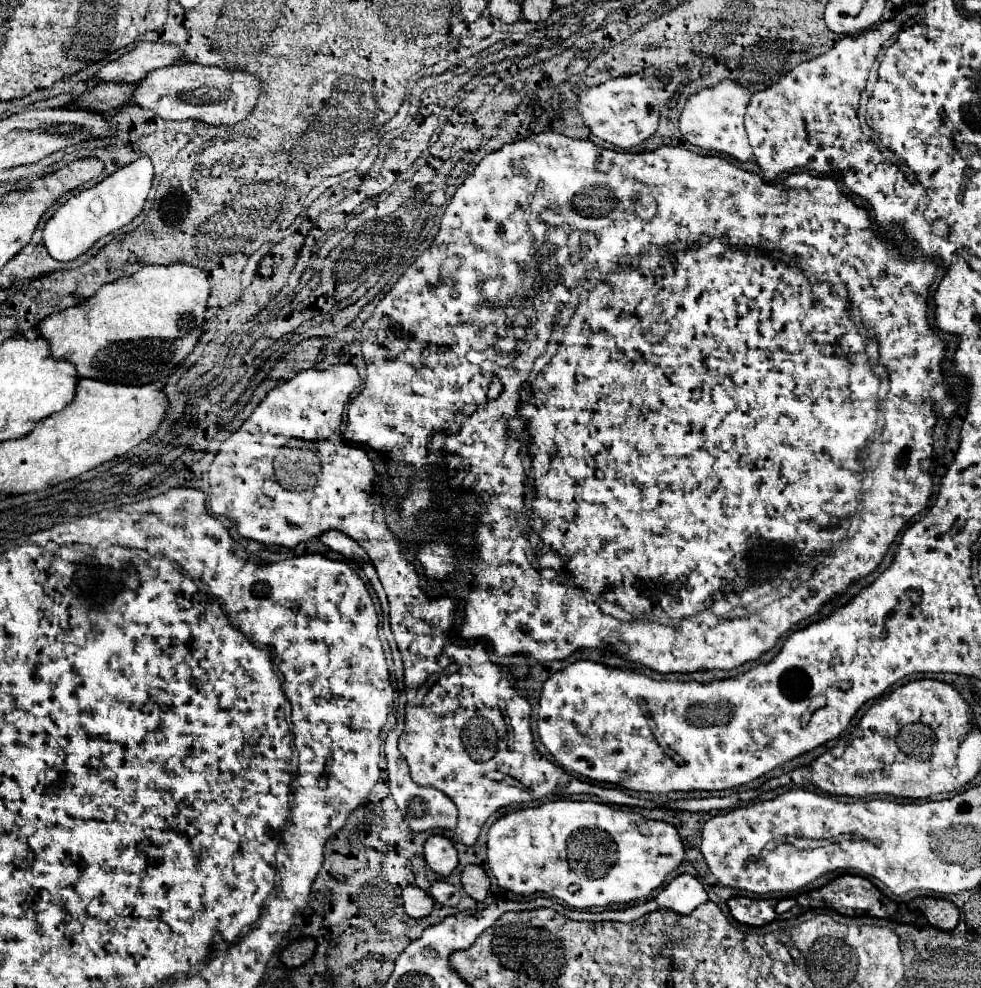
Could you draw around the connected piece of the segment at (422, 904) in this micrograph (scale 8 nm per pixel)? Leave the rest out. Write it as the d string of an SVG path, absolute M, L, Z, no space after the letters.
M407 885L403 889L403 903L405 903L405 911L409 917L421 919L421 917L427 917L431 913L435 899L431 895L427 895L421 887Z

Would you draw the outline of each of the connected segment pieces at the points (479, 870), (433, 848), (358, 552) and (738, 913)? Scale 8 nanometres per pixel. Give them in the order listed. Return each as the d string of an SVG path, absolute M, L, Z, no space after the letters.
M467 865L461 873L461 887L475 901L483 901L489 893L491 881L481 865Z
M431 835L425 841L425 861L431 871L439 875L449 875L457 867L457 851L447 837Z
M327 531L319 539L321 539L321 543L325 543L329 549L333 549L339 555L345 555L345 557L367 557L367 553L351 537L347 537L341 531Z
M731 897L727 901L729 911L737 923L751 925L751 927L763 927L775 919L779 919L779 913L775 911L775 899L749 899L749 897Z

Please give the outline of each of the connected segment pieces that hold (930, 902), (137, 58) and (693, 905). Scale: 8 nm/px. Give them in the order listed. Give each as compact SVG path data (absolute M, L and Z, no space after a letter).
M925 897L923 899L923 907L921 907L923 915L927 917L927 921L941 931L951 931L957 927L959 921L959 909L955 903L947 901L947 899L935 899L935 897Z
M137 43L129 53L121 55L117 61L105 65L97 77L101 81L121 81L139 83L149 71L167 67L183 59L183 49L173 43Z
M683 873L675 877L655 899L647 901L647 913L655 909L671 909L671 911L677 911L679 915L689 915L707 899L709 897L703 885L695 877Z

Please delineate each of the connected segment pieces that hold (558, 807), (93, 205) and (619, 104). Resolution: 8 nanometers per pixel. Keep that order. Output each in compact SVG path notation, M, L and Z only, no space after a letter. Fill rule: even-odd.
M551 801L497 819L487 835L487 859L501 889L515 895L547 893L575 909L607 907L649 897L685 857L677 829L665 821L651 821L635 811L613 809L591 801Z
M141 157L135 163L117 169L101 183L71 197L45 223L43 239L49 255L57 261L65 261L65 263L73 261L79 255L87 253L93 247L93 243L99 241L101 237L129 225L143 211L147 193L151 189L151 181L153 181L153 163L151 159Z
M639 75L611 79L603 85L587 89L577 99L577 111L583 119L583 123L589 127L589 131L595 137L599 137L615 147L621 147L621 149L631 149L631 147L639 145L641 141L649 139L647 133L653 135L657 131L657 121L659 121L657 99L655 99L651 87L645 83L645 79L641 79ZM647 107L651 111L651 121L647 121ZM647 123L651 123L651 129L647 127Z

